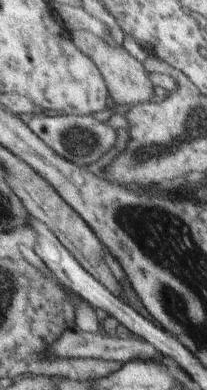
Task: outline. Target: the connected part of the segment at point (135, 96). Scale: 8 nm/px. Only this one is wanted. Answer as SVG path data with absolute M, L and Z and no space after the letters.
M73 30L72 37L80 50L84 51L100 67L104 78L107 79L107 85L111 90L112 97L117 104L133 104L134 106L150 103L156 96L156 87L150 71L147 69L145 62L140 62L134 54L130 54L125 47L110 46L106 38L98 37L90 31Z

